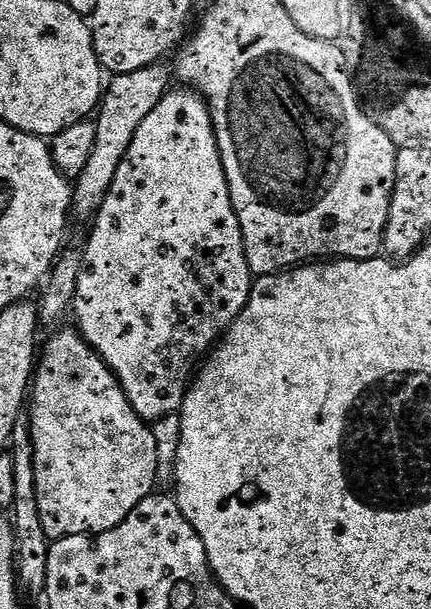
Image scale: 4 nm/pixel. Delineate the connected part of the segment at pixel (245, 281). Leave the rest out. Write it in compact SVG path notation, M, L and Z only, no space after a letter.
M175 86L168 90L161 102L157 102L157 106L145 118L145 122L141 122L137 134L133 134L133 143L129 145L121 166L117 166L117 178L113 178L113 186L109 186L109 194L95 213L93 223L95 225L91 228L87 248L82 249L83 261L77 274L77 290L73 305L77 331L83 335L87 345L113 370L133 410L142 420L154 422L166 416L176 415L183 406L183 399L193 379L193 373L200 367L204 357L219 343L232 322L239 317L253 283L251 267L245 258L241 222L237 222L237 214L233 210L231 191L225 178L215 127L211 121L211 111L207 108L206 100L198 92L187 86Z

